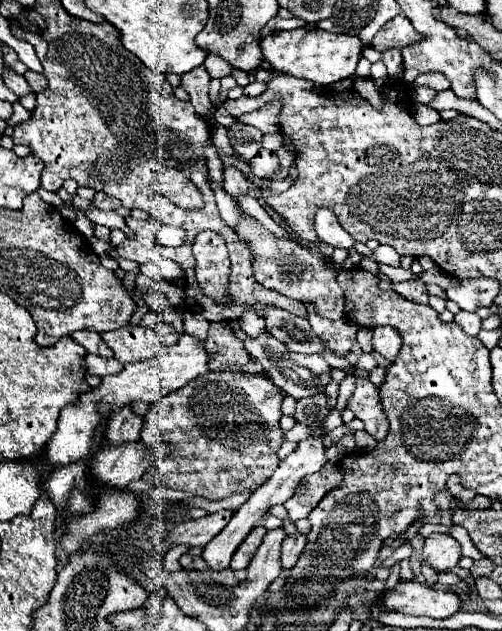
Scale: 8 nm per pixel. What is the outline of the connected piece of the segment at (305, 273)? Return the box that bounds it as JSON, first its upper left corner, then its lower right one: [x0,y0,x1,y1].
[234,211,344,321]

